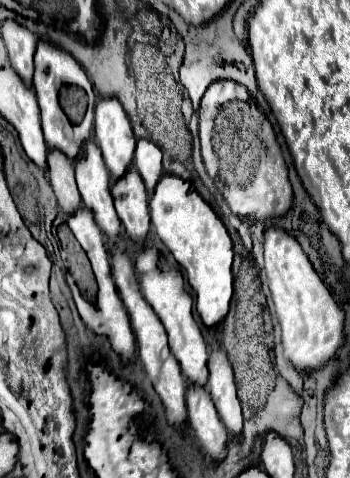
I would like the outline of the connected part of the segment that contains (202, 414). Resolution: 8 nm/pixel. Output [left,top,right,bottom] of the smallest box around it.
[186,385,228,461]

